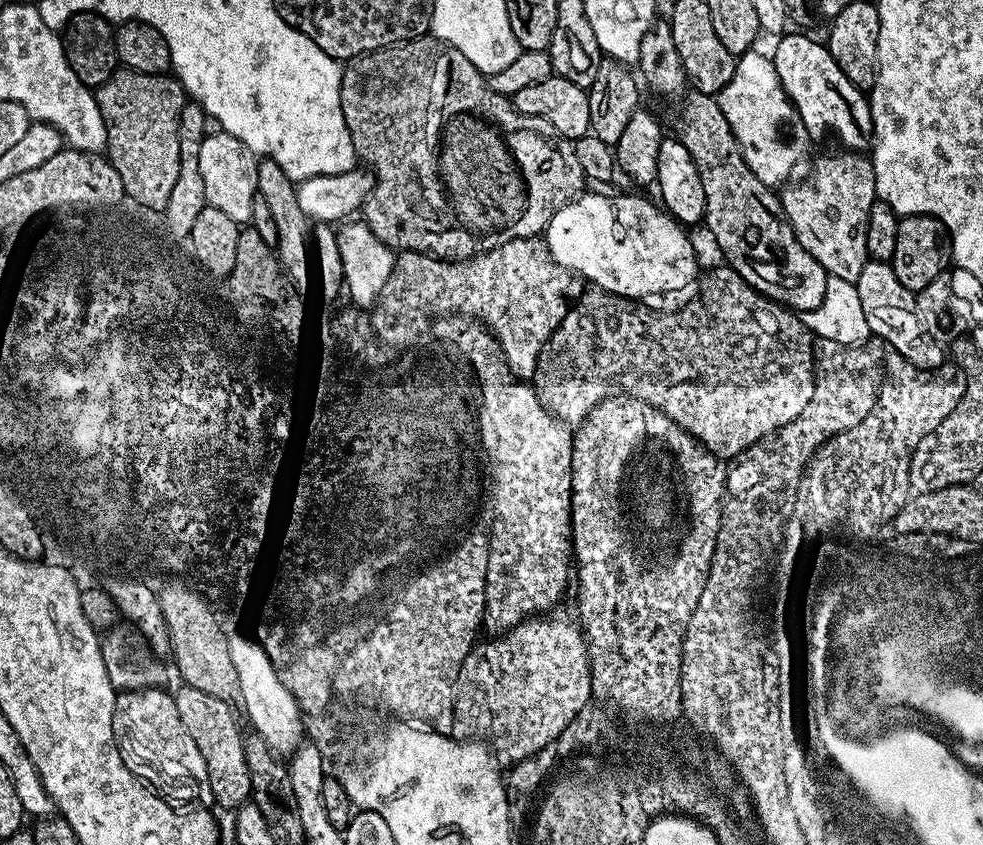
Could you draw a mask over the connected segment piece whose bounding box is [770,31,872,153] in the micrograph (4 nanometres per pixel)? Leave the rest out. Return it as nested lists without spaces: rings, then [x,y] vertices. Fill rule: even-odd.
[[[791,32],[781,35],[775,41],[776,49],[771,49],[770,55],[774,62],[774,70],[778,70],[778,78],[792,105],[798,110],[809,137],[816,138],[826,135],[827,132],[837,132],[841,142],[845,144],[845,149],[863,153],[872,143],[872,106],[869,97],[856,88],[854,82],[846,78],[846,74],[842,74],[838,62],[834,62],[834,58],[821,41],[819,44],[808,36],[799,36],[798,33]]]

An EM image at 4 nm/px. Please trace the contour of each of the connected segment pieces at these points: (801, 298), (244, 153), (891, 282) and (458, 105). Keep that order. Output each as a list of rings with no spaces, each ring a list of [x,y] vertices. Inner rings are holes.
[[[692,90],[683,100],[675,135],[690,150],[694,166],[698,166],[702,190],[706,190],[703,223],[712,231],[725,256],[721,257],[750,287],[765,293],[769,301],[781,300],[797,308],[800,314],[812,312],[826,294],[828,273],[798,242],[784,216],[779,195],[746,166],[740,143],[734,138],[734,130],[730,130],[730,122],[726,122],[726,114],[722,114],[719,99]]]
[[[219,130],[205,135],[202,151],[198,154],[198,170],[202,170],[202,186],[207,207],[222,210],[229,218],[241,226],[247,225],[252,218],[254,198],[258,195],[257,157],[245,144],[238,142],[229,132]]]
[[[869,259],[864,265],[862,274],[858,274],[854,285],[859,301],[862,302],[862,313],[866,316],[873,337],[898,350],[902,358],[906,358],[919,368],[939,368],[945,363],[945,345],[930,338],[930,334],[926,334],[916,309],[916,297],[913,292],[906,290],[906,286],[902,286],[902,282],[898,282],[898,278],[894,278],[891,263]]]
[[[419,36],[413,40],[403,40],[400,44],[391,44],[389,48],[379,48],[377,52],[352,57],[343,65],[340,73],[340,97],[342,118],[346,118],[346,130],[350,130],[350,142],[356,151],[357,161],[367,166],[374,177],[372,193],[362,209],[362,220],[386,247],[393,250],[422,252],[437,260],[469,260],[471,256],[480,256],[511,240],[539,237],[547,229],[550,218],[554,218],[554,214],[562,210],[569,200],[585,191],[586,181],[572,149],[573,141],[560,136],[558,130],[554,130],[554,126],[542,118],[521,116],[513,108],[511,99],[495,92],[489,86],[485,73],[479,72],[474,62],[462,54],[462,50],[450,46],[437,36]],[[523,140],[524,152],[511,152],[508,149],[508,144],[520,144]]]

